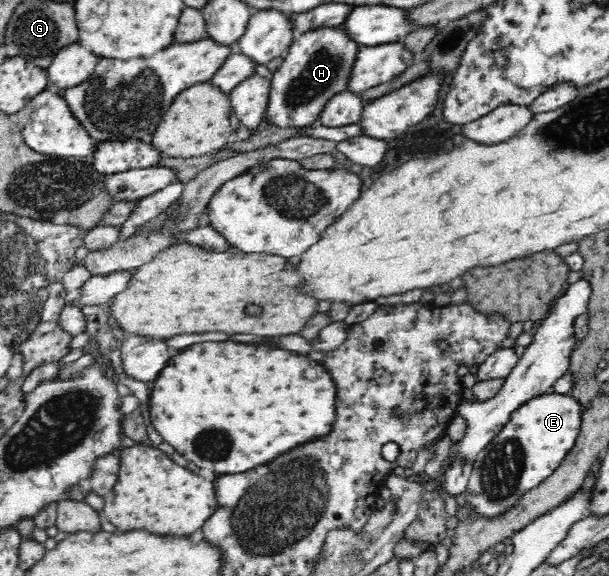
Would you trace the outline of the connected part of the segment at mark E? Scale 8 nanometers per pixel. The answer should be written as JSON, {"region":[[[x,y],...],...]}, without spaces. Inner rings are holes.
{"region":[[[553,392],[533,397],[514,409],[492,443],[475,457],[465,491],[467,505],[490,521],[512,510],[523,495],[545,482],[575,447],[583,412],[576,396]]]}

